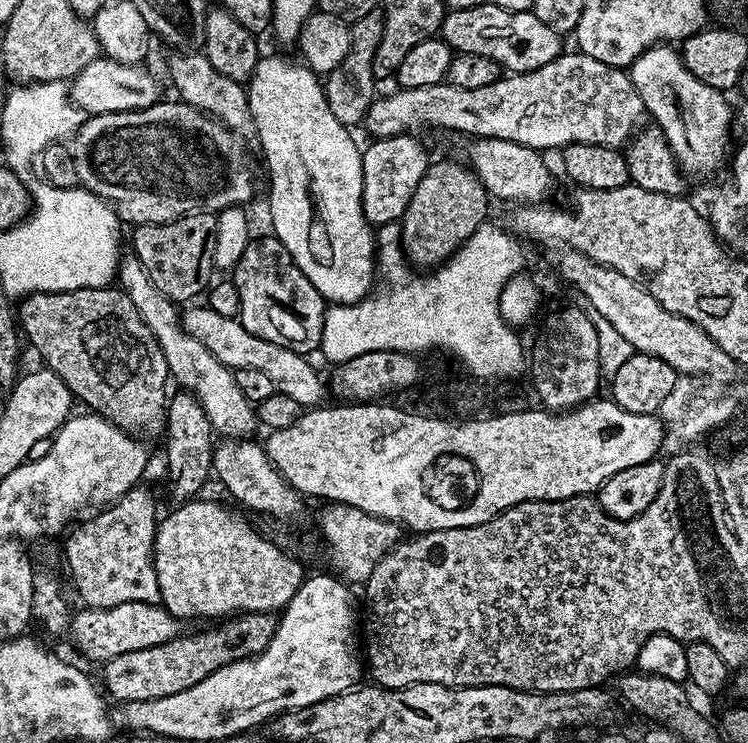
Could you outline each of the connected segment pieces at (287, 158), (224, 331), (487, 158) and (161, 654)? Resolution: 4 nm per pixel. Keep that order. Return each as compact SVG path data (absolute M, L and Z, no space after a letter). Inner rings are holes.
M261 55L254 74L246 81L246 87L250 102L250 114L254 114L254 126L256 127L254 136L255 139L260 139L260 148L264 151L264 164L268 167L269 178L272 179L272 185L268 188L268 216L272 219L273 228L271 231L276 239L282 242L282 246L286 246L286 250L290 250L298 270L302 270L302 274L306 274L306 278L310 278L314 290L318 290L318 294L324 297L325 301L332 304L359 304L365 296L373 291L372 275L377 275L378 272L374 228L364 217L362 210L362 162L364 158L361 145L356 145L352 141L351 134L348 133L351 131L345 124L338 122L338 118L334 118L334 110L330 110L328 105L321 77L303 63L294 64L284 56Z
M201 306L201 308L192 308L189 312L185 311L182 316L184 328L218 358L228 368L233 370L238 368L249 368L250 370L262 370L262 374L270 377L270 382L278 392L294 398L301 406L316 406L321 403L320 400L326 396L326 380L316 373L316 368L311 364L307 355L286 350L274 342L266 342L266 338L258 338L250 334L240 325L239 319L231 320L222 314L218 314L214 309Z
M486 136L471 141L467 163L488 191L489 197L500 200L516 200L517 205L539 204L547 201L552 192L552 172L541 153L530 146L510 142L502 138Z
M246 612L225 619L209 632L196 632L193 636L181 634L168 642L150 646L144 650L130 650L112 661L102 664L103 687L113 701L157 700L166 694L178 694L178 690L190 690L194 682L202 682L214 670L247 656L256 656L272 641L278 620L266 612ZM225 623L225 624L224 624ZM112 696L113 697L112 697Z

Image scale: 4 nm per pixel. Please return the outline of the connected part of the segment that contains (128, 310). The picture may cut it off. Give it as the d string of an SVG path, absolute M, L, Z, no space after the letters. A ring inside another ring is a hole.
M86 287L68 292L31 292L18 304L18 324L23 335L40 354L41 363L51 369L72 391L85 409L99 413L113 426L137 438L156 436L165 431L166 409L170 399L170 377L166 356L146 322L119 287Z

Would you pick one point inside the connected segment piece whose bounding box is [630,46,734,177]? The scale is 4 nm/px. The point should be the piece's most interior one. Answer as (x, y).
(695, 118)

